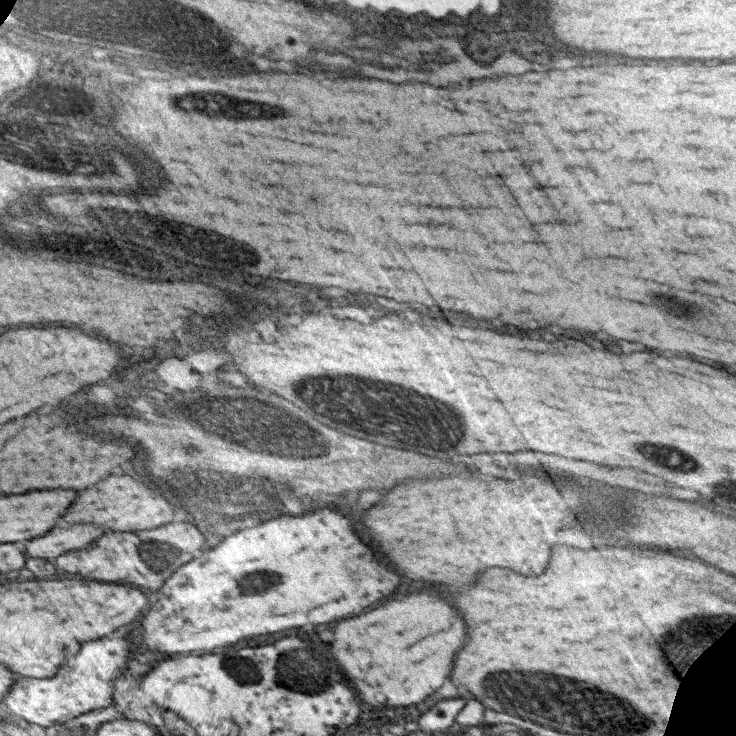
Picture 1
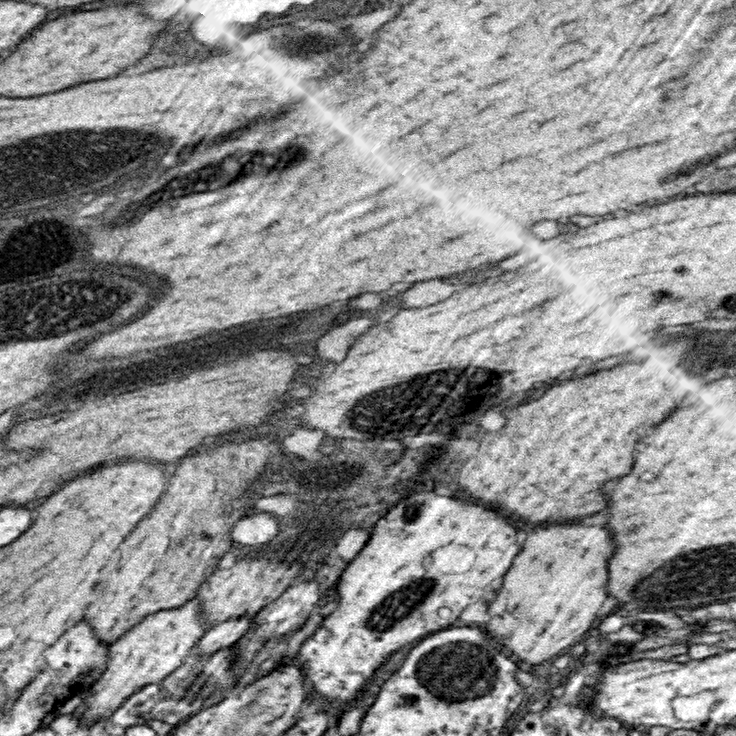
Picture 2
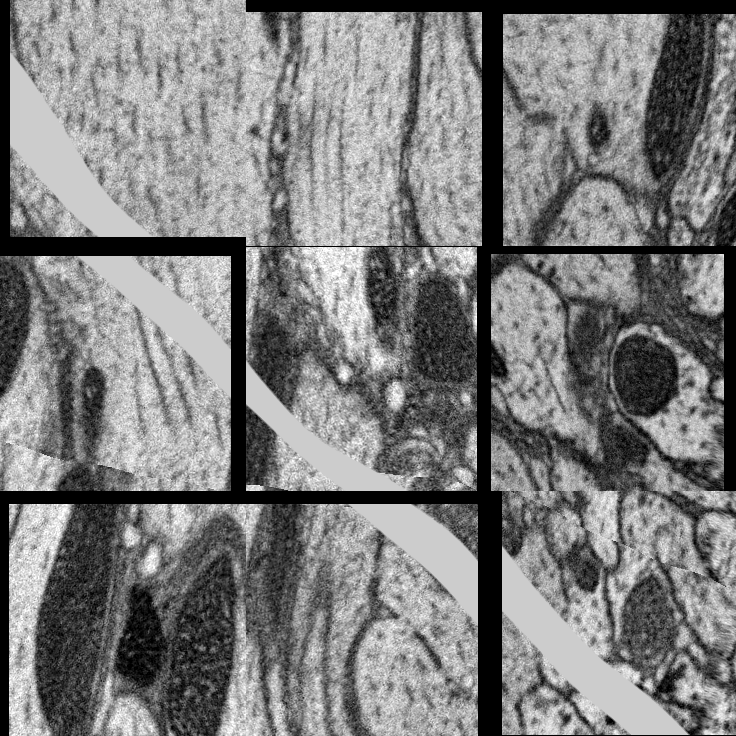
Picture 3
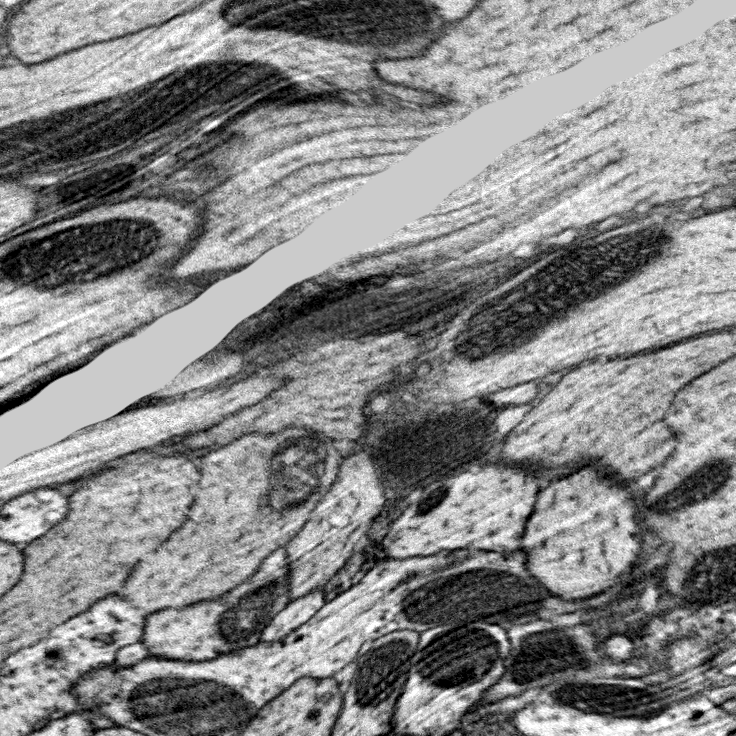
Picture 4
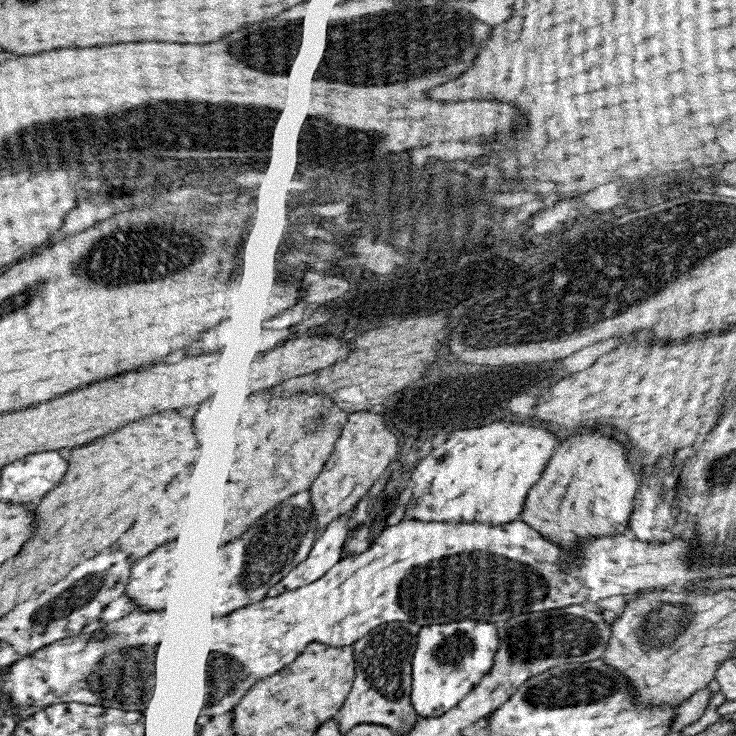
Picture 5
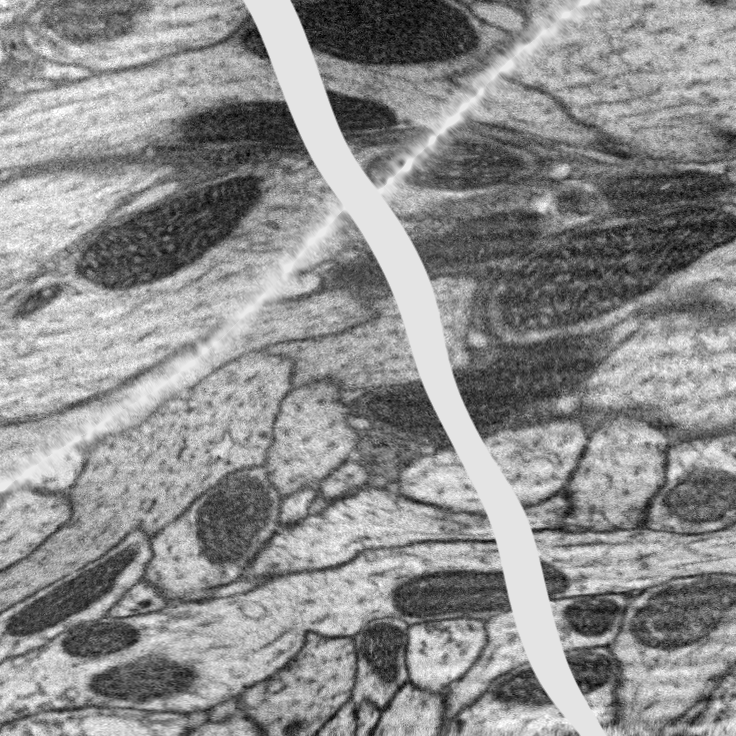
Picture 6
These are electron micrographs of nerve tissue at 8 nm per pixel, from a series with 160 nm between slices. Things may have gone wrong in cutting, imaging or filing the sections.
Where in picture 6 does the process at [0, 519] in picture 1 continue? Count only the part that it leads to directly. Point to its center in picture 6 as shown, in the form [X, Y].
[199, 550]

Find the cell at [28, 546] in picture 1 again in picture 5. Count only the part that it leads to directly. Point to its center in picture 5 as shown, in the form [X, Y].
[327, 551]

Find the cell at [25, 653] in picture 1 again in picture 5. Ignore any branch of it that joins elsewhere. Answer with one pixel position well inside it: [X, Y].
[284, 710]

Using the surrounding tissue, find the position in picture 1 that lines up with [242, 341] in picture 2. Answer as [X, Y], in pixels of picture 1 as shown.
[264, 275]

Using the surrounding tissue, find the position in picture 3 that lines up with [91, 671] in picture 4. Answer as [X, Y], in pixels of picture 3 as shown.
[574, 726]

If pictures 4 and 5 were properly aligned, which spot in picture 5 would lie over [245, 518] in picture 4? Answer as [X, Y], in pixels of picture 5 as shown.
[252, 488]

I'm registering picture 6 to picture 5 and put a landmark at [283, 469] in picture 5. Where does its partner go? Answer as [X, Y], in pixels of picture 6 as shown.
[221, 455]

